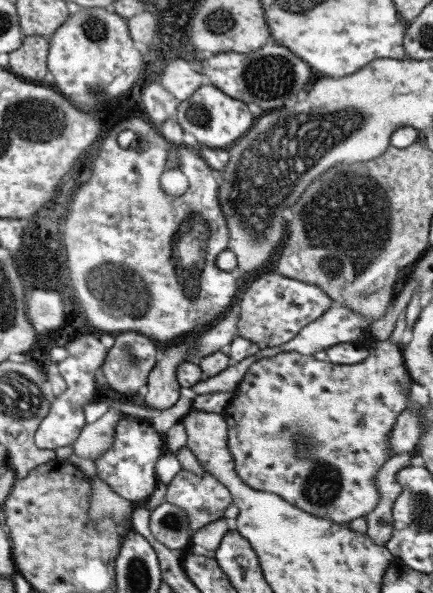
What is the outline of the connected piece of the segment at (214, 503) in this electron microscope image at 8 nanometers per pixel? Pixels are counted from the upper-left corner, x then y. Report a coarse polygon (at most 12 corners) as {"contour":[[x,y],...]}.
{"contour":[[181,468],[164,502],[185,512],[191,533],[223,518],[228,490],[204,468]]}

